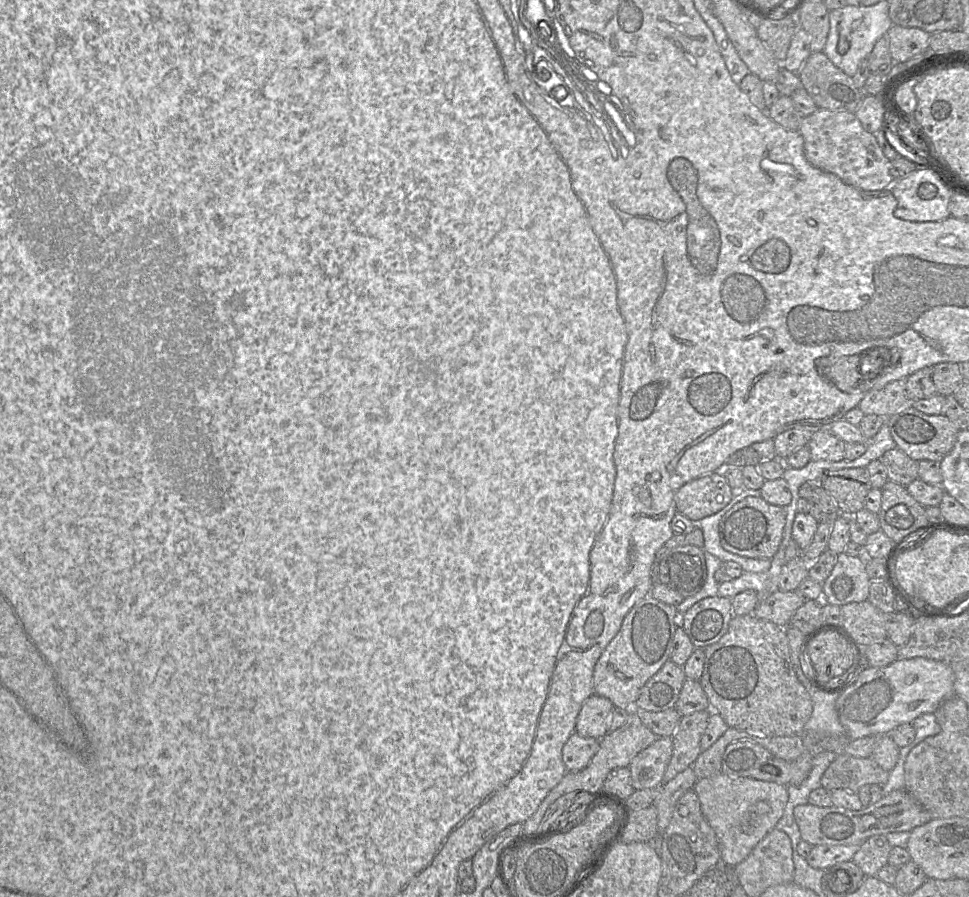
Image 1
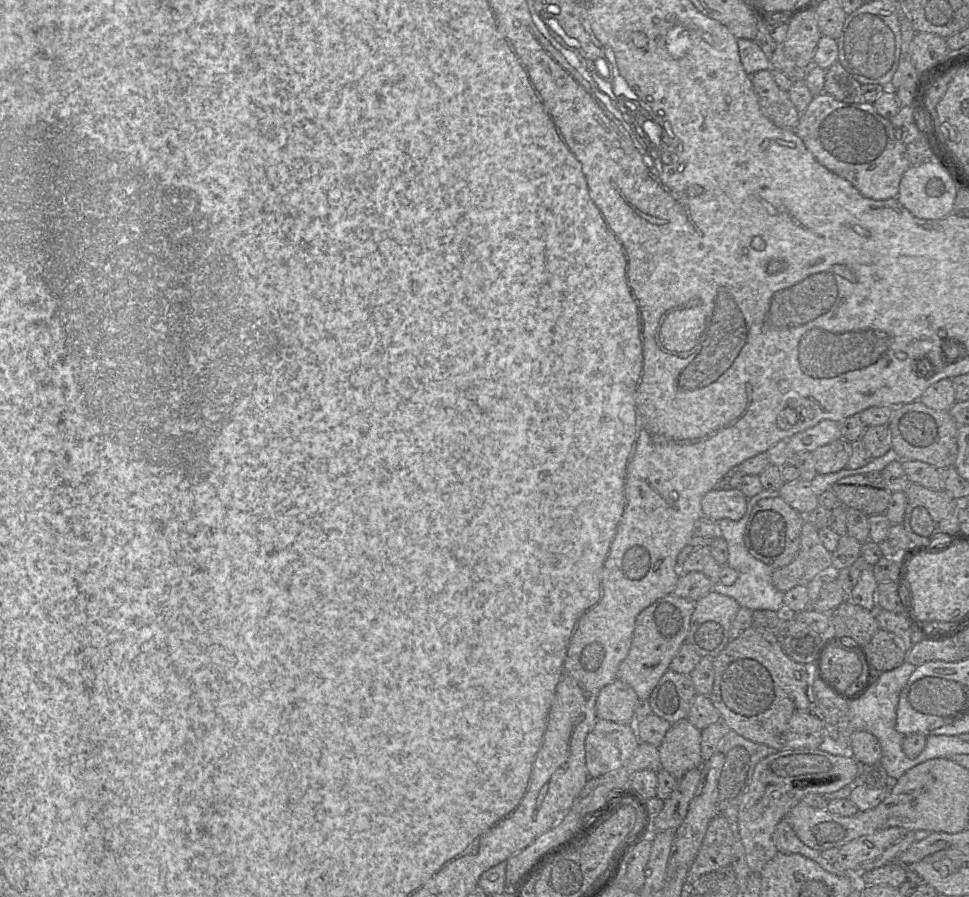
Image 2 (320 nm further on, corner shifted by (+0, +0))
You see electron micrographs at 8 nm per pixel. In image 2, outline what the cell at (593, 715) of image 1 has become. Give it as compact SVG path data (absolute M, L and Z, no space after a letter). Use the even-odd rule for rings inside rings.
M622 680L604 686L595 703L598 719L617 724L632 724L635 721L635 708L639 698L634 689Z

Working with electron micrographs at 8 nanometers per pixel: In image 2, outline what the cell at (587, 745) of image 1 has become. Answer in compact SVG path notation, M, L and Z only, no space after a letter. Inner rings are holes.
M597 718L585 739L585 762L590 777L598 777L620 768L631 757L640 742L634 723L617 724Z

